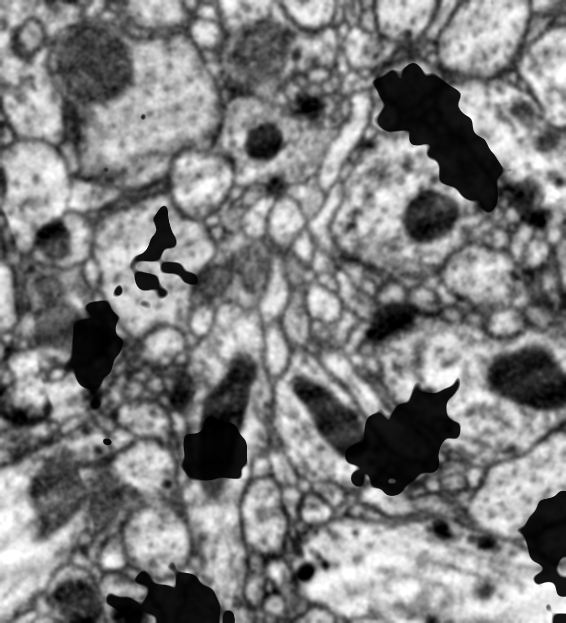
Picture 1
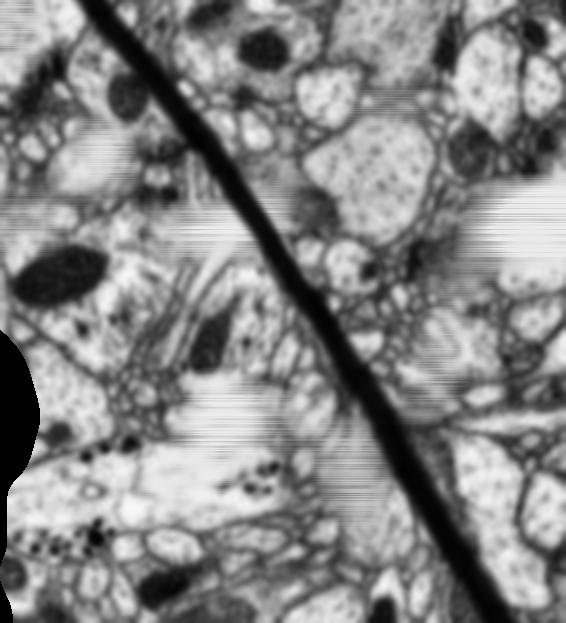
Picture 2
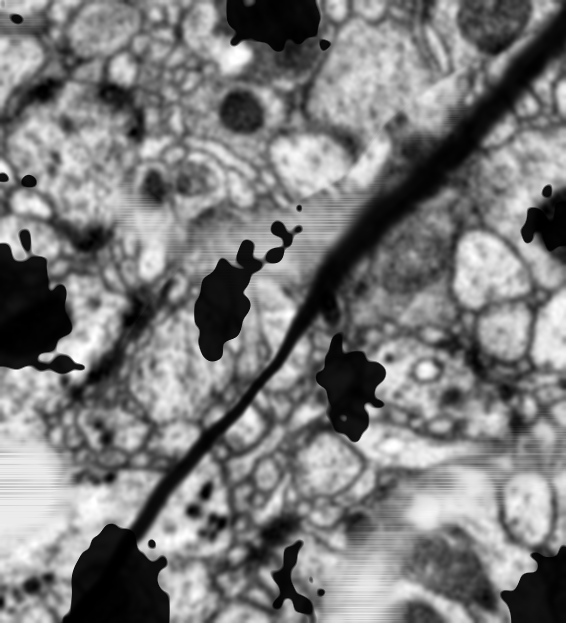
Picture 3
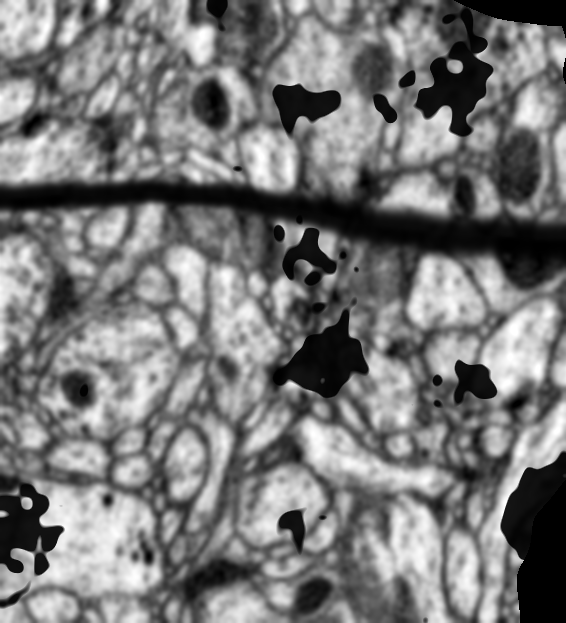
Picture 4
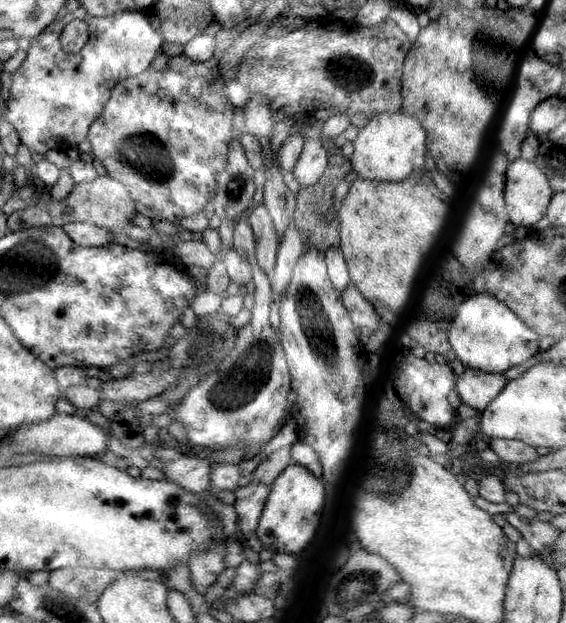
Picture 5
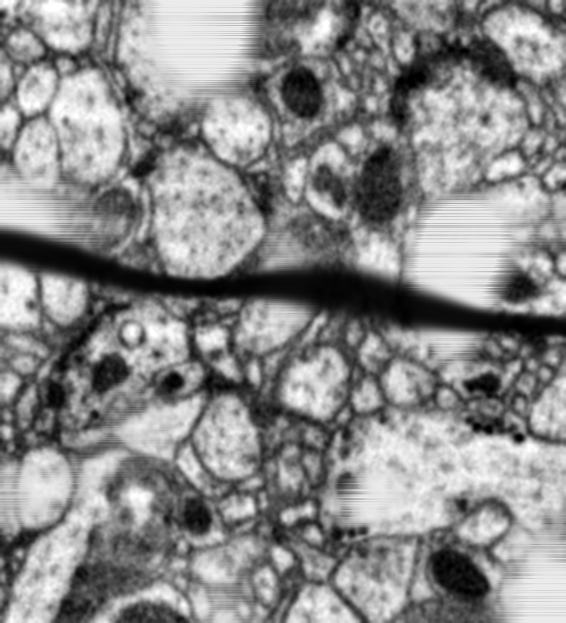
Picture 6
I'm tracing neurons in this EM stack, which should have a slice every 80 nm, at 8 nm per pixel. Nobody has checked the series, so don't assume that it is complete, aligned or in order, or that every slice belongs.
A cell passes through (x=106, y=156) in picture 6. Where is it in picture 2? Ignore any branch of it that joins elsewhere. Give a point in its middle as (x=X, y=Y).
(x=484, y=73)

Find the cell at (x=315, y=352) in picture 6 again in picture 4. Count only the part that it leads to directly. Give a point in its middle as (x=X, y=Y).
(x=185, y=462)

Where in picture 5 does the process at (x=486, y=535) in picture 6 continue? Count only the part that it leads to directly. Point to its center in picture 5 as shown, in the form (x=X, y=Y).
(x=133, y=612)

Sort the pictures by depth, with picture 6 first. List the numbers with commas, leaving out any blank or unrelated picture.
6, 3, 4, 2, 1, 5

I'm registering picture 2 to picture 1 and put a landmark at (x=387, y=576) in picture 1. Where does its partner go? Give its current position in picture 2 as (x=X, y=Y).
(x=165, y=491)

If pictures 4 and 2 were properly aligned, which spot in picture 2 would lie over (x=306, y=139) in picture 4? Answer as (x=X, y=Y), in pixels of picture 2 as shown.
(x=379, y=50)

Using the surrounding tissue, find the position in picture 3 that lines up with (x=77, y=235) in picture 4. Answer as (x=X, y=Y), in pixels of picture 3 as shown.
(x=133, y=270)

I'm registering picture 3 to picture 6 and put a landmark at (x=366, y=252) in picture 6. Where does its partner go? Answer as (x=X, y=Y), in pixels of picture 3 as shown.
(x=163, y=237)

